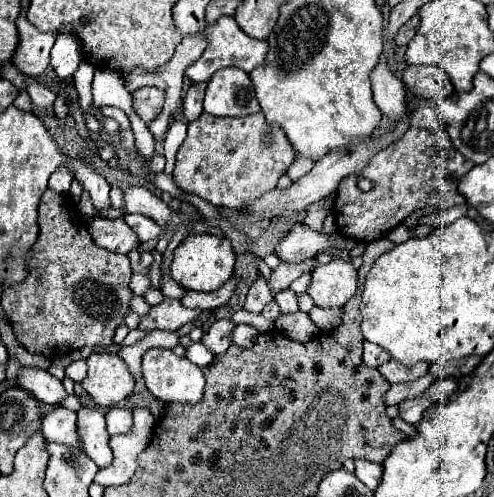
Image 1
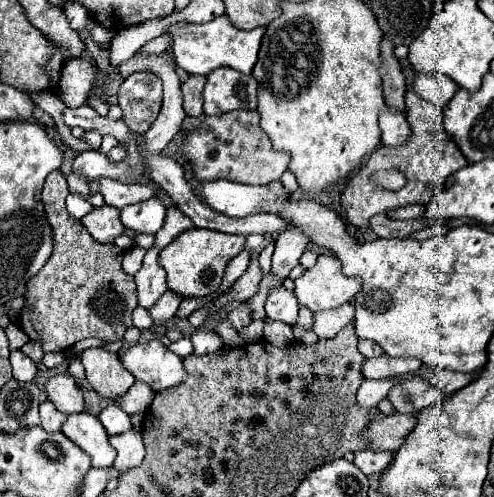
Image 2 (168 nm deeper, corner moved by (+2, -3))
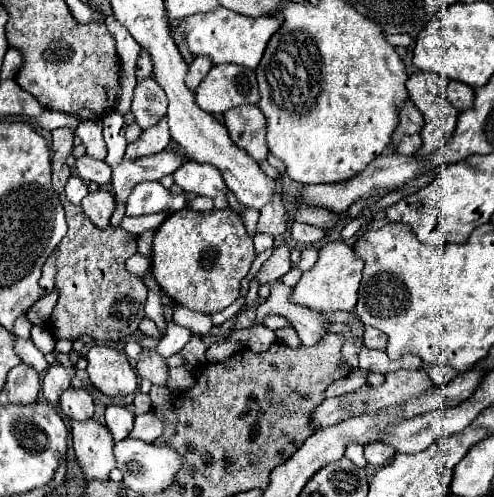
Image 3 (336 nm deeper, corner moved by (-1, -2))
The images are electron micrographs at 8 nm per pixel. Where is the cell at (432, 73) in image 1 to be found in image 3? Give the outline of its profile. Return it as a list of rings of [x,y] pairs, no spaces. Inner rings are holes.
[[[449,80],[447,84],[447,96],[451,100],[451,104],[457,108],[457,110],[469,110],[473,106],[473,100],[475,100],[475,94],[473,94],[473,88],[463,84],[463,82],[455,82],[455,80]]]

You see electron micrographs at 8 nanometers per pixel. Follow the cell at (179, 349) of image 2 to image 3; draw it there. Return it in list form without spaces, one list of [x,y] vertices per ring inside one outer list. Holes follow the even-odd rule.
[[[167,322],[167,330],[165,330],[165,336],[159,340],[157,344],[157,352],[163,356],[163,358],[169,358],[173,354],[177,354],[191,338],[191,332],[187,328],[181,328],[177,326],[175,322]]]

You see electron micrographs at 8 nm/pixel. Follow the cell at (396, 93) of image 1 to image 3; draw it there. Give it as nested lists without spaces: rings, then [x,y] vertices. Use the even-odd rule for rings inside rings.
[[[417,134],[417,136],[407,136],[407,138],[403,138],[401,144],[397,146],[397,152],[409,156],[409,154],[415,154],[415,152],[421,148],[421,144],[423,144],[423,142],[421,142],[421,136],[419,136],[419,134]]]

